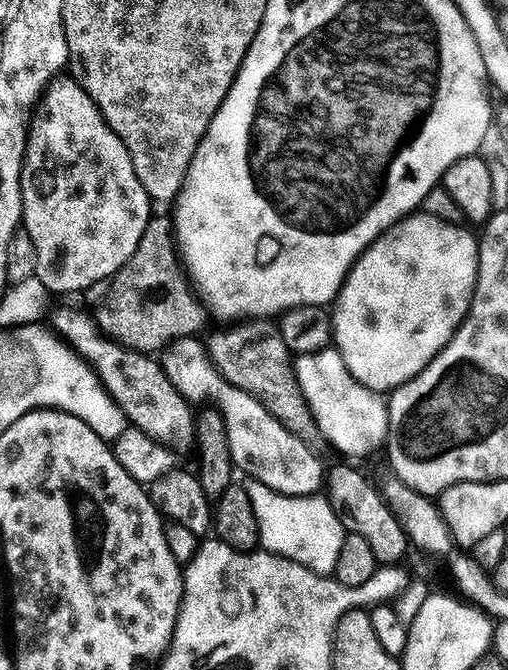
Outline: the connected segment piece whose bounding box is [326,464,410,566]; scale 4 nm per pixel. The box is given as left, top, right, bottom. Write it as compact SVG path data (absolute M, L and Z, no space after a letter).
M340 464L330 468L326 476L326 497L331 513L340 520L347 533L364 538L379 565L397 564L410 550L408 536L396 516L390 511L387 499L358 469Z

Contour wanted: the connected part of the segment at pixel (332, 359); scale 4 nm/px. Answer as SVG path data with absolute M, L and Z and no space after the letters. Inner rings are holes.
M334 346L311 352L308 356L296 356L294 371L296 381L304 391L304 401L308 403L325 441L328 439L338 451L348 456L358 455L363 444L368 452L387 445L388 400L381 393L371 392L364 384L358 383Z

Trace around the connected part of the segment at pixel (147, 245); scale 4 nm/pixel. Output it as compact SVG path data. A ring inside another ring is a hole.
M160 214L153 215L150 226L146 226L146 234L142 234L142 242L134 258L130 258L127 266L114 277L112 286L112 297L101 306L100 313L95 313L94 319L105 336L115 340L122 347L129 348L131 352L156 354L152 352L160 352L164 347L165 351L177 340L195 337L196 331L204 324L206 309L186 275L174 235L174 224L169 217L167 220Z

